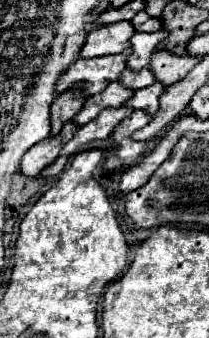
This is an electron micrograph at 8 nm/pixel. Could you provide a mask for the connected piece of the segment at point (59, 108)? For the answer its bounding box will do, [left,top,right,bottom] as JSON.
[51,85,85,135]

